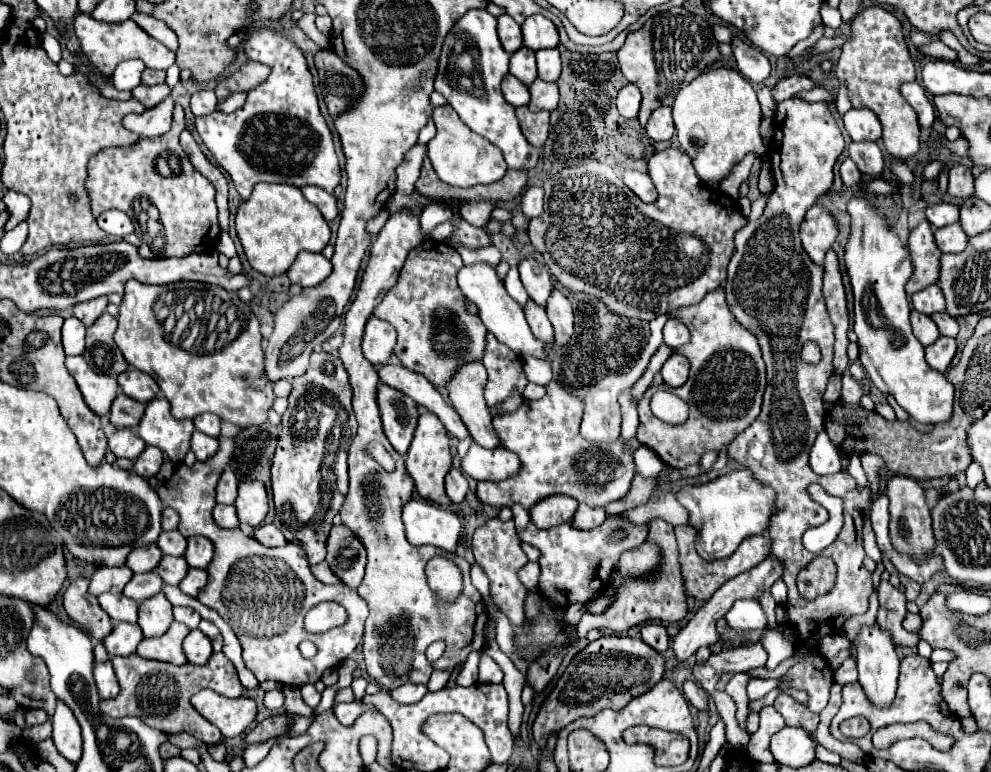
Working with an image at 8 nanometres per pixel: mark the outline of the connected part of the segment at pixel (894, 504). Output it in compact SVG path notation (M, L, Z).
M892 476L886 484L890 498L890 542L896 552L912 556L922 562L928 554L934 552L934 536L932 536L932 518L930 508L924 498L922 486L908 476Z

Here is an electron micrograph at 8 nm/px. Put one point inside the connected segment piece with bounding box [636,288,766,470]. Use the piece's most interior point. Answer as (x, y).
(727, 378)

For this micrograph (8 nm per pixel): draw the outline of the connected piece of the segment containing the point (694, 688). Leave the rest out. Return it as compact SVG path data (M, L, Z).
M686 680L684 682L684 696L688 698L688 702L696 710L700 710L700 712L706 712L708 710L708 694L694 680Z

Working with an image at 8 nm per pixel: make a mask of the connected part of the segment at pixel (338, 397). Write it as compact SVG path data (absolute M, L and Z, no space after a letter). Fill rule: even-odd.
M312 354L308 370L292 378L292 392L288 396L288 408L282 414L280 436L272 458L272 490L274 490L274 526L292 544L306 550L308 562L318 564L324 560L324 546L332 528L332 518L340 512L344 496L348 492L348 444L356 434L356 418L352 412L352 388L342 360L332 354Z

